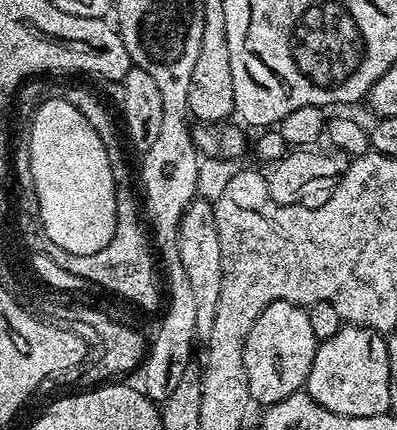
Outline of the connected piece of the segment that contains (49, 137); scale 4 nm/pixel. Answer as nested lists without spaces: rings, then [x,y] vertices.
[[[50,97],[37,107],[33,120],[27,125],[29,148],[27,161],[31,165],[33,190],[39,201],[39,218],[47,237],[59,249],[76,255],[99,253],[111,241],[117,224],[117,180],[115,169],[107,157],[107,149],[89,119],[66,99]]]

